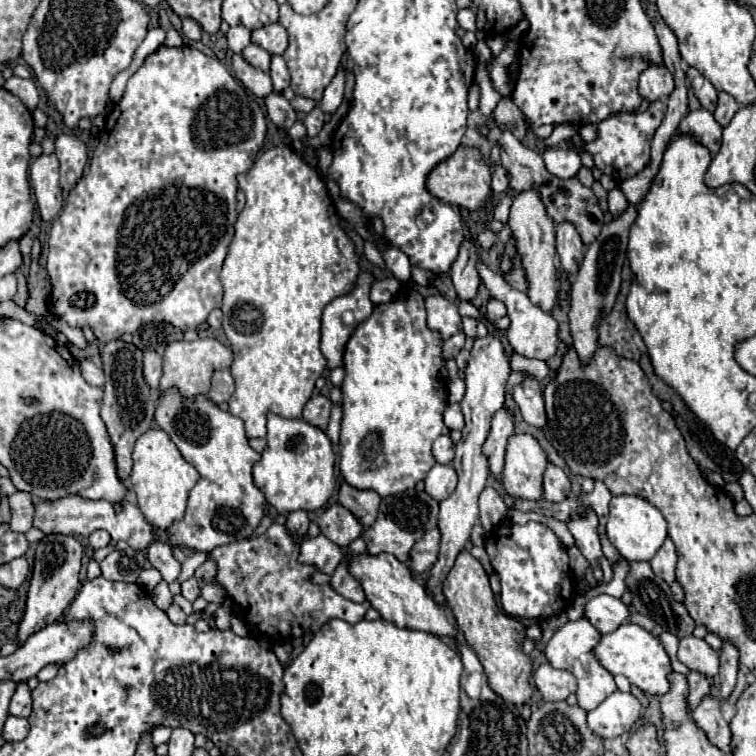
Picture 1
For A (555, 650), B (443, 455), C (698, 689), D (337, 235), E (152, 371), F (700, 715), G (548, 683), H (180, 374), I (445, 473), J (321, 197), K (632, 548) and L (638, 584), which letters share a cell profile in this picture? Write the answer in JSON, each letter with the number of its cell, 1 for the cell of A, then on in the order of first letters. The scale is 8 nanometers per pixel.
{"A":1,"B":2,"C":3,"D":4,"E":5,"F":6,"G":7,"H":8,"I":9,"J":4,"K":10,"L":11}

